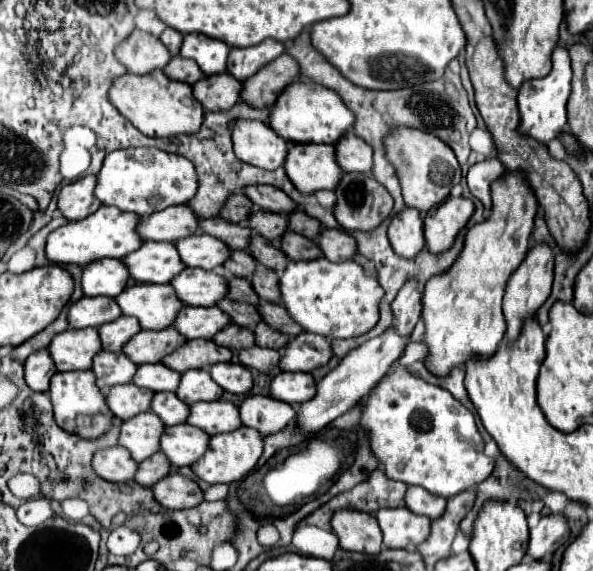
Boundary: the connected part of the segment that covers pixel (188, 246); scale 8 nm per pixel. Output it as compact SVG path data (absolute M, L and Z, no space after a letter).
M194 234L182 238L176 242L176 248L186 266L204 270L214 270L222 266L222 262L226 262L226 258L230 256L230 248L222 240L208 234Z

